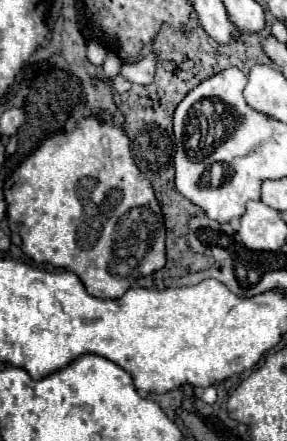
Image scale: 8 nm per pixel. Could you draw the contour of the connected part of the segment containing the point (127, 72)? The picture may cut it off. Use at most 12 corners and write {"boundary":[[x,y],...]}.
{"boundary":[[156,57],[122,65],[120,75],[130,83],[148,85],[154,77]]}

